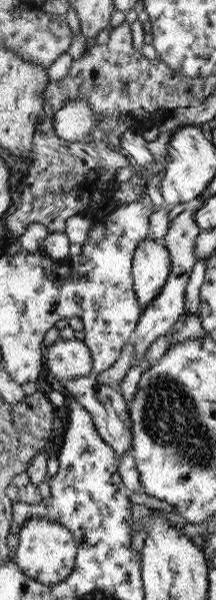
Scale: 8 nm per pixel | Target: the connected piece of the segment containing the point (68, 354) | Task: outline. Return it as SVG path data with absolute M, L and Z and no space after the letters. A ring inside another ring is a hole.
M62 338L47 348L46 359L48 369L61 381L95 373L94 355L86 340Z

